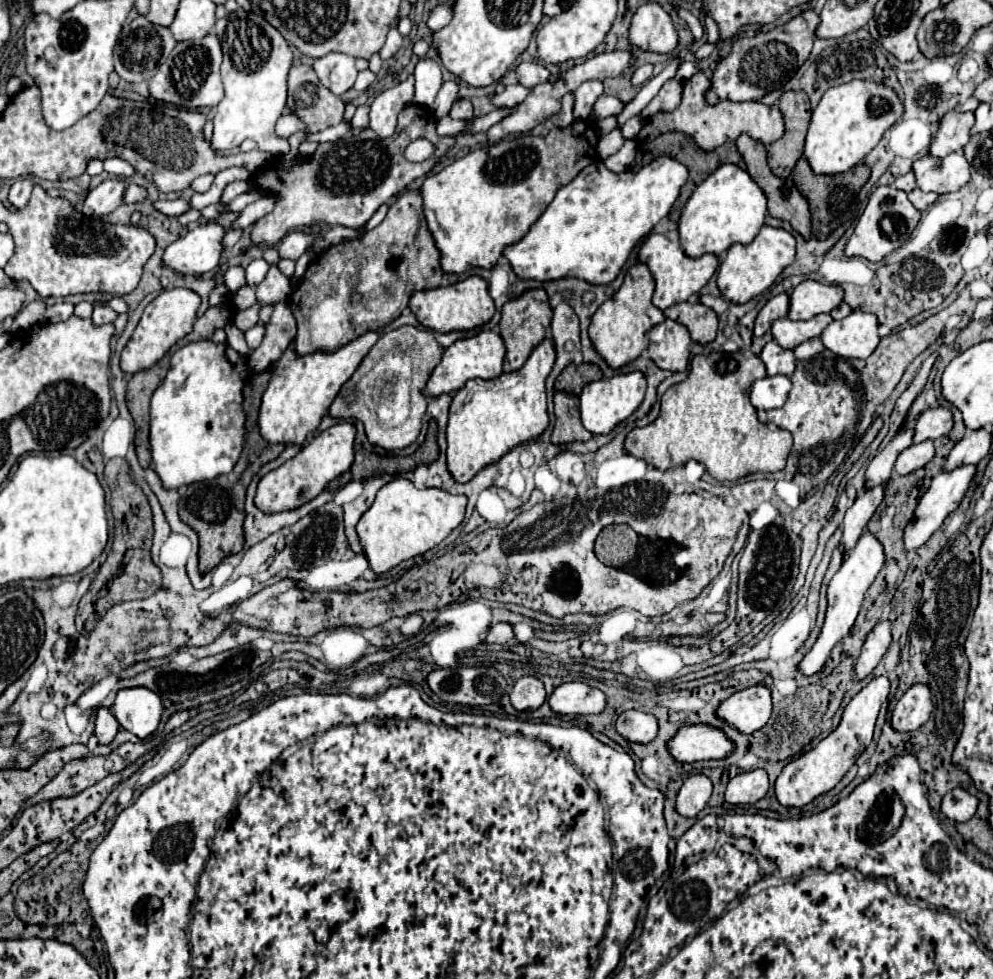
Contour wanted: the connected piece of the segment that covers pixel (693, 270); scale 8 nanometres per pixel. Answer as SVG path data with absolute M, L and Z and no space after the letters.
M668 231L668 233L650 233L646 241L640 247L638 259L648 265L654 281L656 281L656 291L652 303L658 309L668 309L670 305L688 301L694 293L698 293L708 279L716 273L718 269L718 257L714 253L706 253L702 257L688 257L678 241L678 231Z

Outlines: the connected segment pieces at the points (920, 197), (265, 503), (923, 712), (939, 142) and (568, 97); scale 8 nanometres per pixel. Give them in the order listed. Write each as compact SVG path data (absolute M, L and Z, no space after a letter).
M914 189L910 195L908 195L908 199L912 201L912 205L916 207L916 209L920 209L920 211L924 211L924 209L928 209L934 201L936 201L936 193L924 193L924 191L920 191L920 189Z
M350 421L336 423L330 429L318 433L306 447L298 451L298 455L294 455L290 461L286 461L284 465L260 479L258 493L254 499L256 507L264 513L278 513L298 509L300 505L318 497L332 479L350 469L354 461L354 437L356 427Z
M912 685L892 711L892 727L896 731L916 731L932 715L934 703L926 685Z
M948 111L940 119L940 127L936 137L932 139L930 153L942 159L954 151L960 151L970 141L972 125L974 125L974 113Z
M566 93L560 99L560 103L562 103L562 109L560 109L558 117L556 117L556 125L566 127L566 125L570 125L574 121L574 93Z

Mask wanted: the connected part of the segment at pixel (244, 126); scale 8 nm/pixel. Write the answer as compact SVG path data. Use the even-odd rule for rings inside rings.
M238 9L216 23L216 33L222 41L224 63L222 63L222 83L224 99L214 111L214 151L236 149L244 139L256 141L258 149L282 155L288 151L288 141L278 137L274 131L286 107L286 77L292 65L292 51L286 39L260 15L246 13Z

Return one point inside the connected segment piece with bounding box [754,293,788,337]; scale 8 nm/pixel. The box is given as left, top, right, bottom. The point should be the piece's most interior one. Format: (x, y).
(777, 307)

